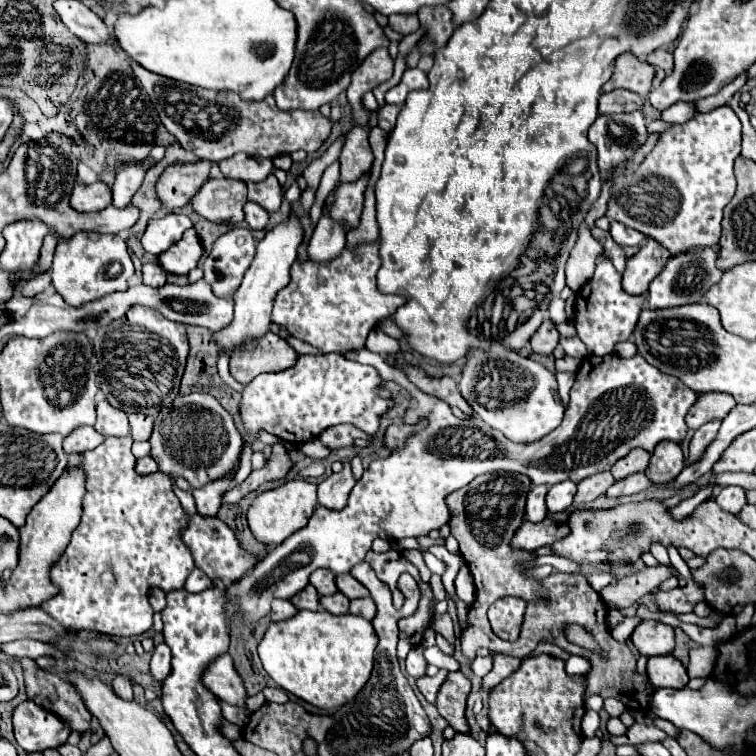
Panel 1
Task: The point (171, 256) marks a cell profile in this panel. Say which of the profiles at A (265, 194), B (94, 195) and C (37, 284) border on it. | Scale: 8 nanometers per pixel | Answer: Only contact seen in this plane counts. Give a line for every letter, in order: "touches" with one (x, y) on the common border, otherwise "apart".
A: apart
B: apart
C: apart

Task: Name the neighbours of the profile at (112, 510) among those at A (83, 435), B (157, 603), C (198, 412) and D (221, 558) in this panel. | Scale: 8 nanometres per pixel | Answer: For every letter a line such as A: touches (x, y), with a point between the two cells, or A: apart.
A: touches (90, 449)
B: touches (147, 595)
C: touches (166, 473)
D: touches (185, 544)

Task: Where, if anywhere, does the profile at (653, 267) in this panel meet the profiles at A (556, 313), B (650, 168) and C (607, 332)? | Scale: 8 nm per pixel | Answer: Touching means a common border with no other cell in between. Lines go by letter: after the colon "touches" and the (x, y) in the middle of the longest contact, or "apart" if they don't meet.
A: apart
B: touches (660, 243)
C: touches (626, 291)

